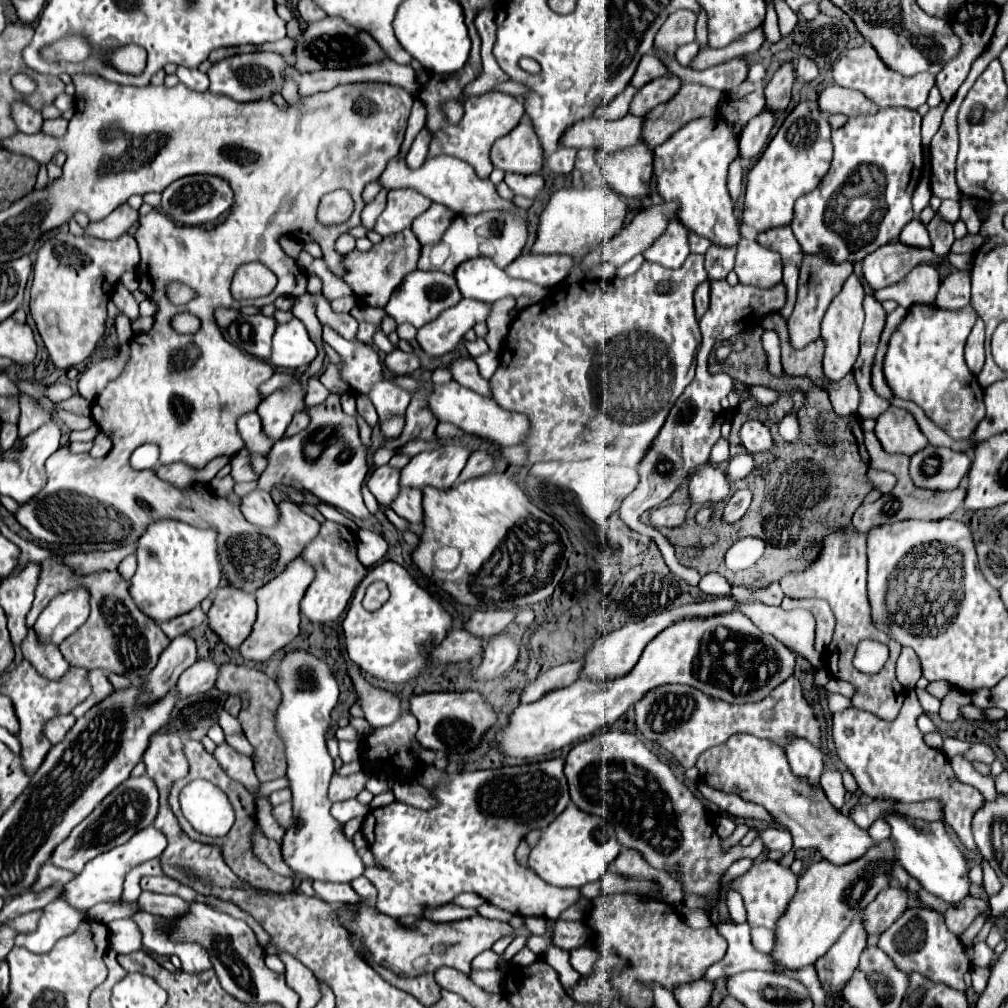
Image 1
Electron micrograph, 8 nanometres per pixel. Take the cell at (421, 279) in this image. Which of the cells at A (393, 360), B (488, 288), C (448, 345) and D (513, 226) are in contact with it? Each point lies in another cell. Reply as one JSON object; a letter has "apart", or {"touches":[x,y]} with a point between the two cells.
{"A":"apart","B":{"touches":[457,285]},"C":{"touches":[440,312]},"D":{"touches":[435,270]}}

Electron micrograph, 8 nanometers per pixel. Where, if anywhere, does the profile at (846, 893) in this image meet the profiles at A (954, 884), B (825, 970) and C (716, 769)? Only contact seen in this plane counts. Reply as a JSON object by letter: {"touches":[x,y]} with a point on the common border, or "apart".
{"A":{"touches":[896,848]},"B":{"touches":[837,939]},"C":{"touches":[846,861]}}

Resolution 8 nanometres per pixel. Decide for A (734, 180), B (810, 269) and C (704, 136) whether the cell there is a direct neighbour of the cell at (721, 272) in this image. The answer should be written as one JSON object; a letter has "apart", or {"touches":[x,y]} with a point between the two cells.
{"A":"apart","B":"apart","C":{"touches":[719,246]}}

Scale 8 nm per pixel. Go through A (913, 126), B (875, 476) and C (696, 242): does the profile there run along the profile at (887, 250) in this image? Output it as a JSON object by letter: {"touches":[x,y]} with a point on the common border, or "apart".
{"A":{"touches":[880,247]},"B":"apart","C":"apart"}

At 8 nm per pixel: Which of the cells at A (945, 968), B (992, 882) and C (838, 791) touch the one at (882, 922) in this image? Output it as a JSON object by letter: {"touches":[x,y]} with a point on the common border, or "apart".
{"A":{"touches":[894,921]},"B":"apart","C":"apart"}

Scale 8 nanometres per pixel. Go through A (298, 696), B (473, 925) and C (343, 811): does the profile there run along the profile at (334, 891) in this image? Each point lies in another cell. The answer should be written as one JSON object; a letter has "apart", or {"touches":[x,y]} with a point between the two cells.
{"A":{"touches":[332,881]},"B":{"touches":[349,903]},"C":"apart"}

